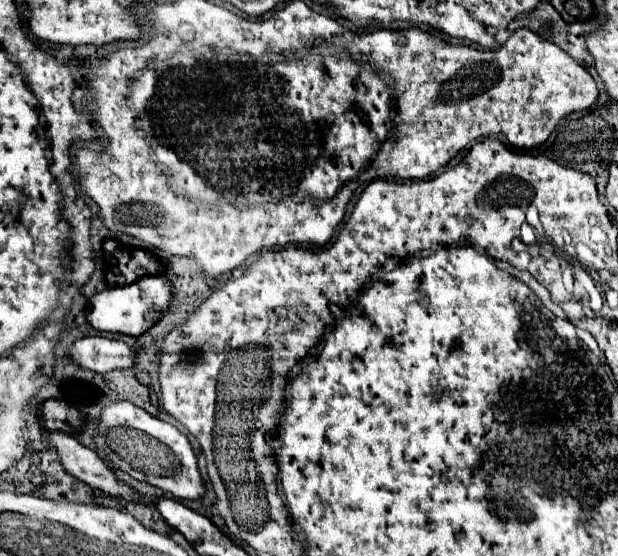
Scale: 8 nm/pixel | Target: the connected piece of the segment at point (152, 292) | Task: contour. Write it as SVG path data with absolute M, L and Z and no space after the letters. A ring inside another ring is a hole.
M147 275L131 285L105 289L101 293L91 295L85 307L85 317L97 331L113 331L135 337L153 327L167 311L169 303L171 303L171 289L167 289L167 281L163 281L159 275Z

